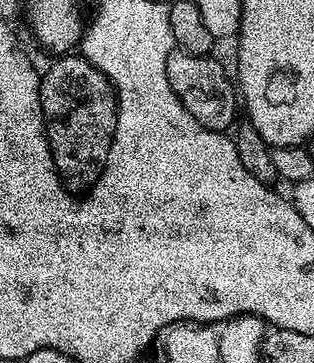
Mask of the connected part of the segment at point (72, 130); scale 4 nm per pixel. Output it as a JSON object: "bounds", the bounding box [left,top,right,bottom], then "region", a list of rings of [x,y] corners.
{"bounds":[40,54,118,194],"region":[[[62,54],[57,57],[58,60],[51,66],[47,72],[43,71],[40,76],[40,106],[42,107],[42,119],[46,122],[46,141],[50,143],[50,153],[54,159],[54,165],[58,171],[63,184],[70,189],[71,193],[82,194],[93,188],[94,184],[100,178],[100,174],[106,168],[110,147],[114,141],[114,131],[118,125],[118,97],[114,88],[110,84],[110,79],[106,77],[90,60],[85,60],[80,54]]]}

